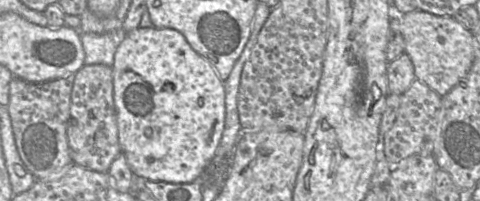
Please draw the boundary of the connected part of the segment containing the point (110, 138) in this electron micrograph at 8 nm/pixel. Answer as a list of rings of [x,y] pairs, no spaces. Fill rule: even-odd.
[[[102,64],[83,65],[74,74],[66,137],[72,163],[92,171],[107,173],[114,159],[121,153],[113,100],[112,67]]]

